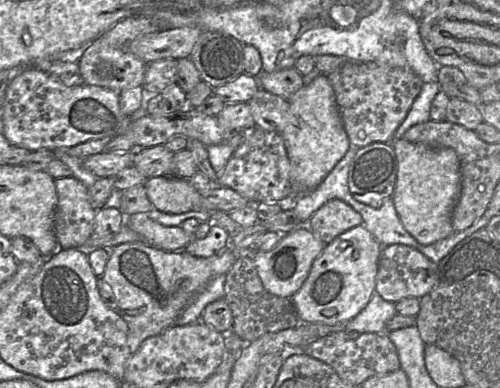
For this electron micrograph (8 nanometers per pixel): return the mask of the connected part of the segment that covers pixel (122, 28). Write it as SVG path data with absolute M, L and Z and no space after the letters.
M133 16L112 26L93 42L85 46L78 59L83 84L106 88L120 94L123 90L142 86L147 64L127 50L132 40L161 31L149 16Z

